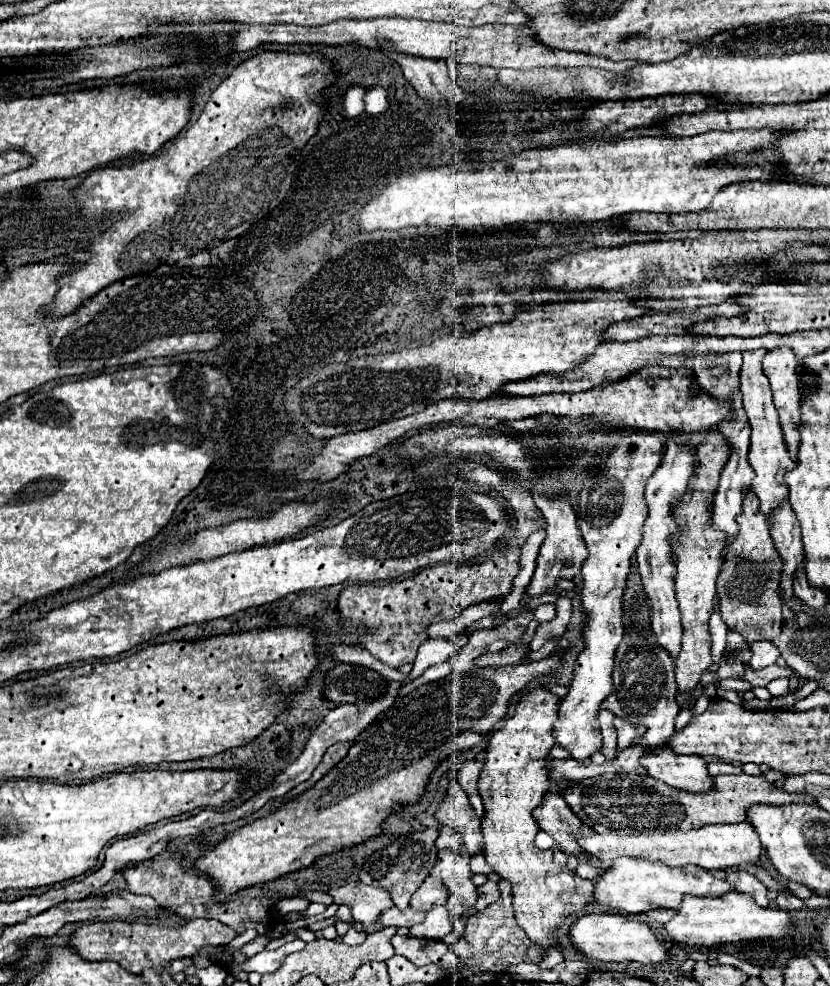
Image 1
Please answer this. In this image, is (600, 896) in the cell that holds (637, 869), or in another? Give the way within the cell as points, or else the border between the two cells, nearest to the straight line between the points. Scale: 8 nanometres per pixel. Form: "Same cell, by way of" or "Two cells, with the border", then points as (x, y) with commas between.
Same cell, by way of (637, 879), (614, 887)

